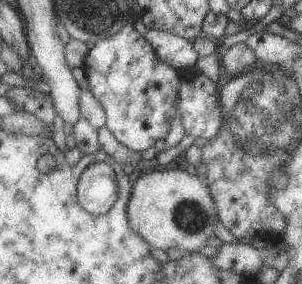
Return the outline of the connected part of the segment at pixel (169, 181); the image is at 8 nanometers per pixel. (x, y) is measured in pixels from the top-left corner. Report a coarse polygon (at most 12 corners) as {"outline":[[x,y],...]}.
{"outline":[[183,169],[134,183],[127,214],[151,248],[217,242],[207,183]]}

